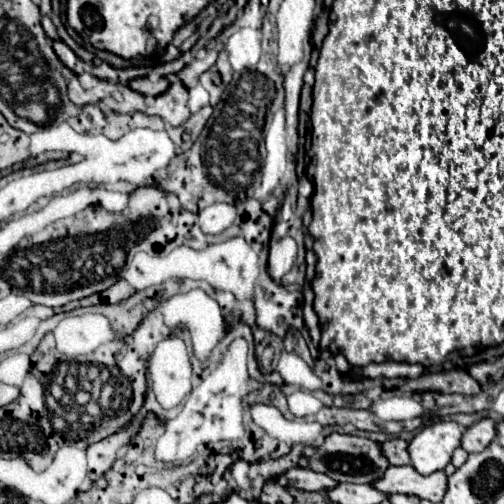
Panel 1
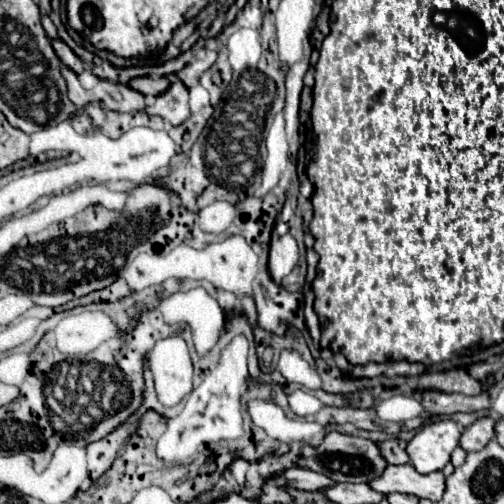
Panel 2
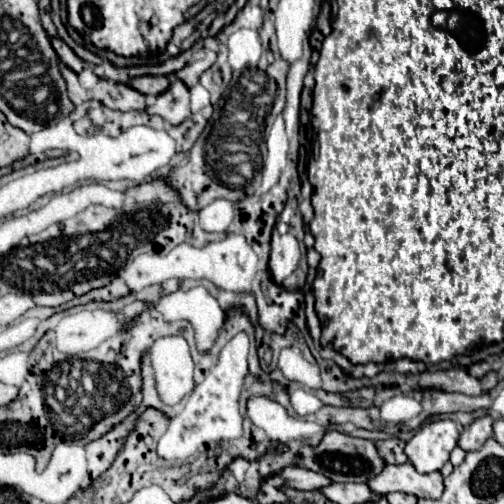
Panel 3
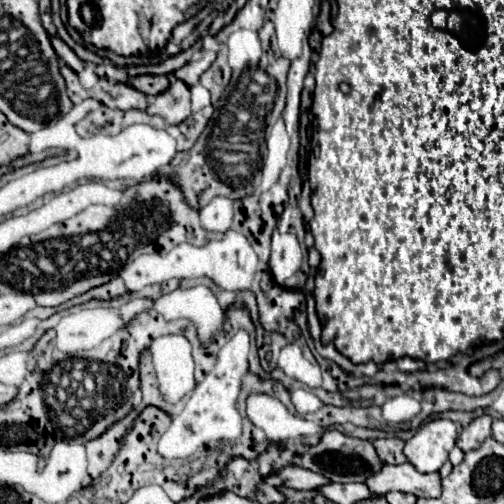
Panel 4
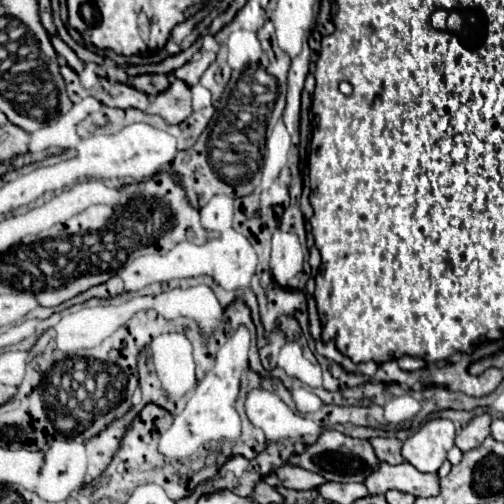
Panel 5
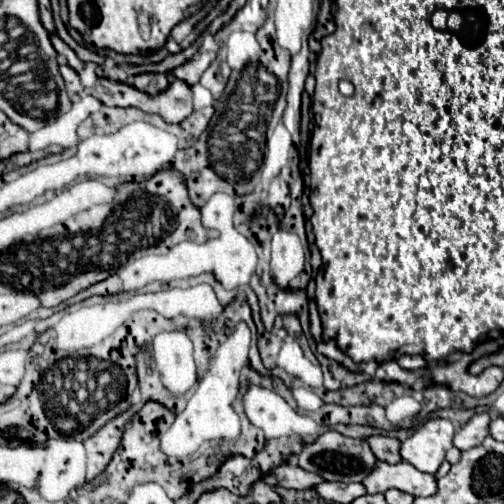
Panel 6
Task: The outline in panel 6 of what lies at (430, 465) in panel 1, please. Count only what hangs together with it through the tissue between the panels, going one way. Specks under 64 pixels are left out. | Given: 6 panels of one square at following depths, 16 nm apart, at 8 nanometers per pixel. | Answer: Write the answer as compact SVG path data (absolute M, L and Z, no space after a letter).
M432 418L423 422L418 430L402 442L402 458L420 472L434 474L446 458L446 452L454 446L454 424L450 420Z

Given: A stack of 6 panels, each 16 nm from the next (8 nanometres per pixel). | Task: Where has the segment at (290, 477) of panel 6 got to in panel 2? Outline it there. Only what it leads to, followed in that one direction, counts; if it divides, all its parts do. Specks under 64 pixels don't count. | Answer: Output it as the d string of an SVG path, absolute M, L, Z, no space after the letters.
M292 466L284 472L284 476L288 478L288 486L294 486L298 490L324 490L334 486L336 482L324 474L312 472L308 468L300 468L300 466Z

